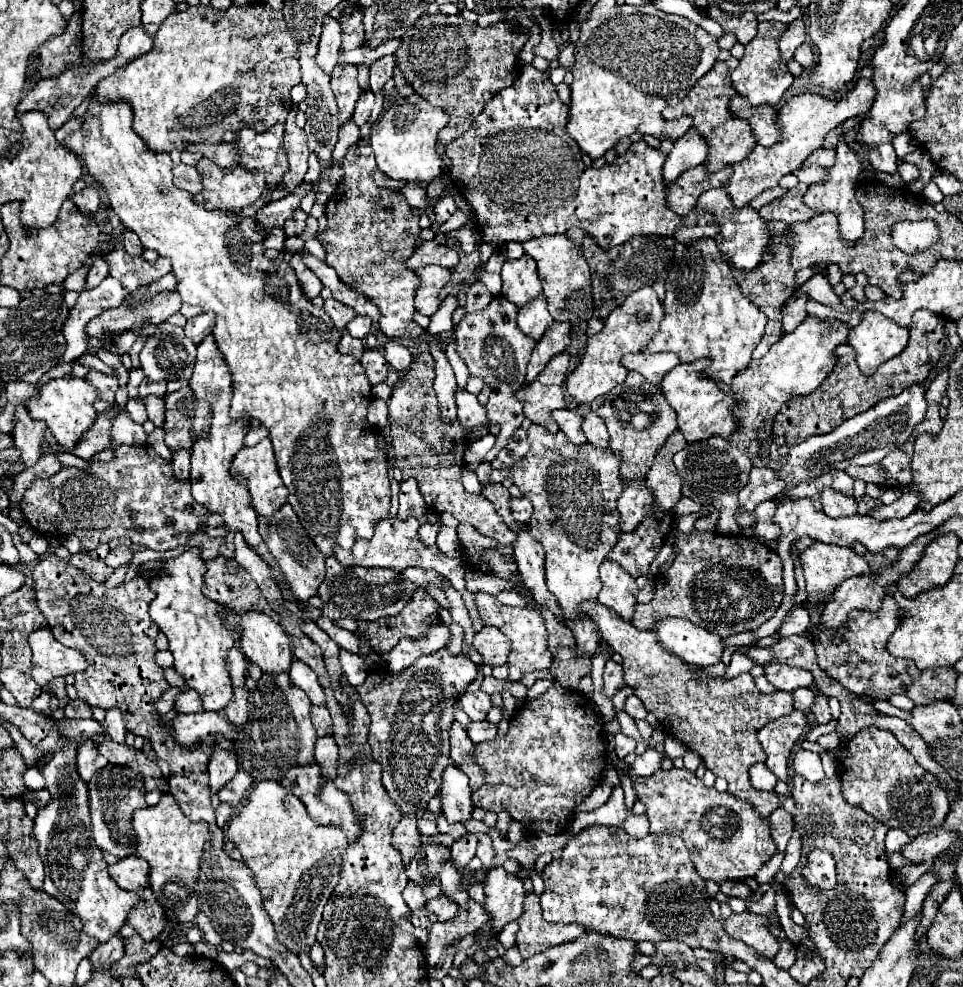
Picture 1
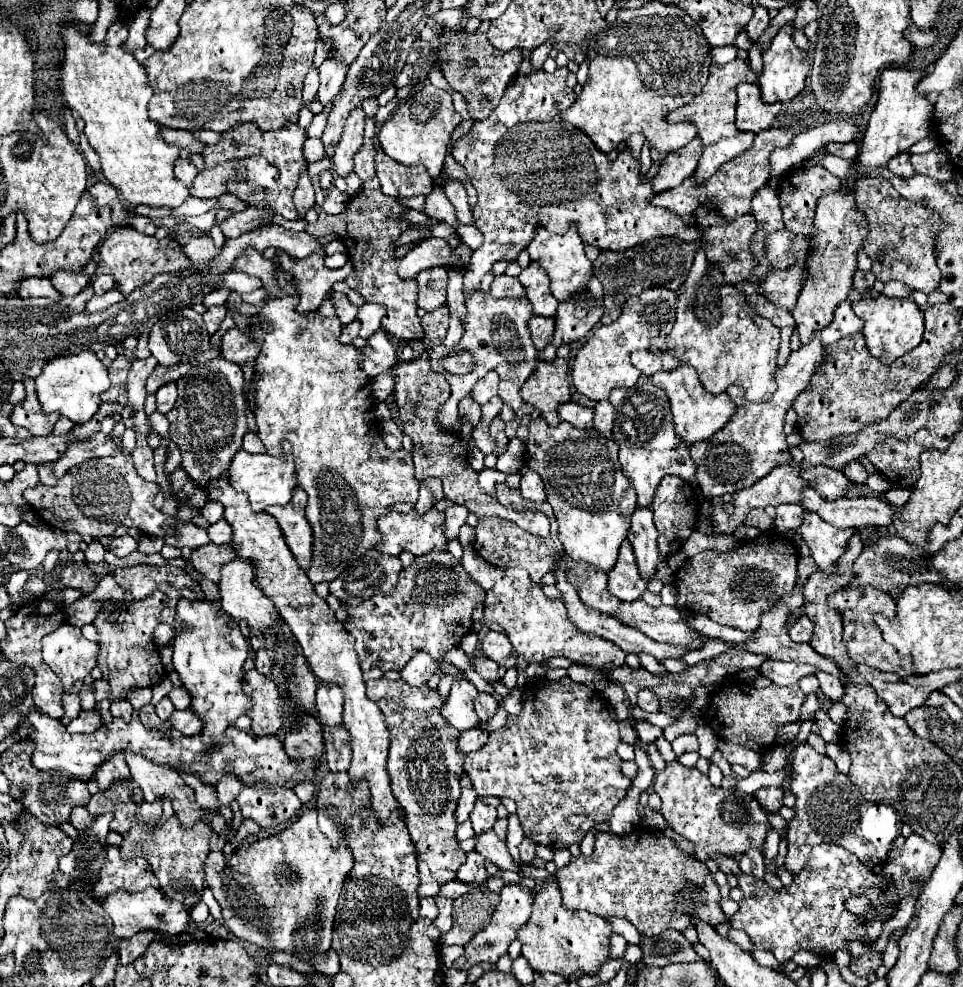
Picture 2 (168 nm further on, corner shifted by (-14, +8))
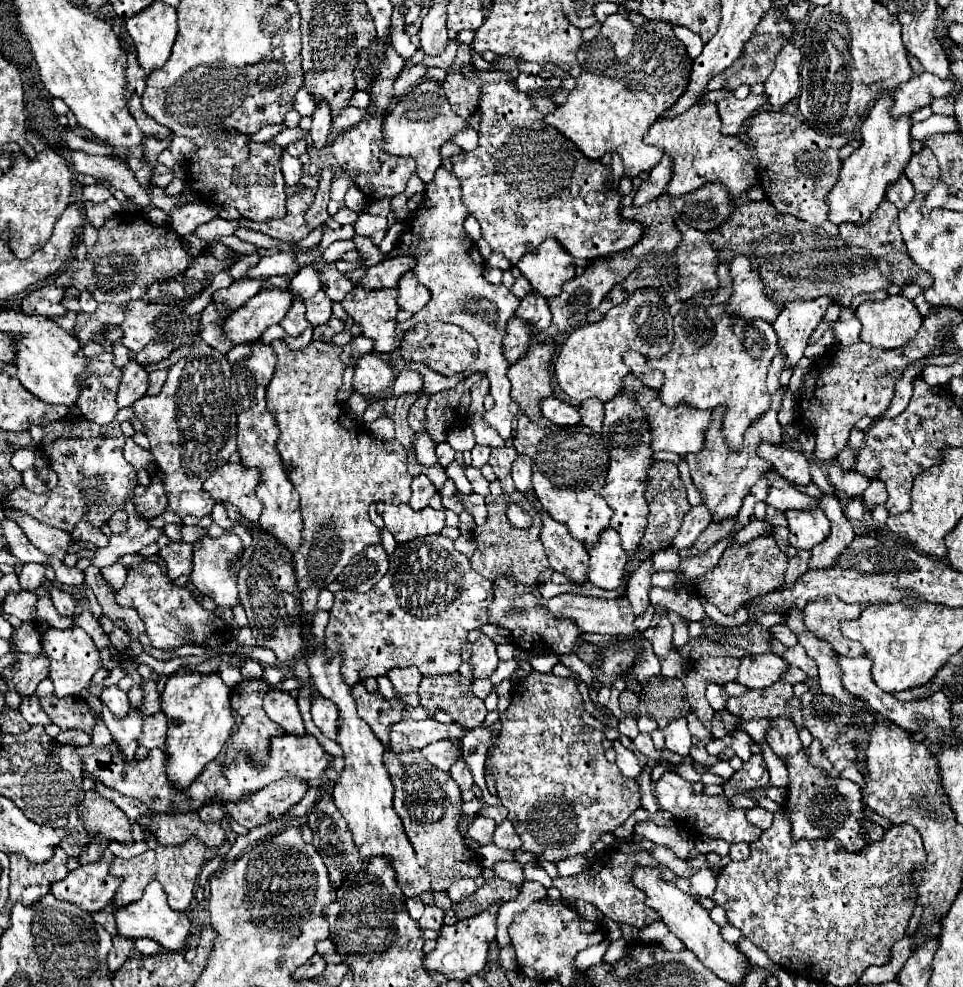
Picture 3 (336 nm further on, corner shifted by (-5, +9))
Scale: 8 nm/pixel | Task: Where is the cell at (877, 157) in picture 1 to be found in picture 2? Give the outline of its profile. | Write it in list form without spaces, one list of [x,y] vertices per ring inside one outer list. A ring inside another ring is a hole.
[[[904,152],[904,156],[896,156],[896,160],[892,160],[892,164],[888,164],[888,168],[890,168],[892,174],[896,174],[900,178],[912,178],[916,174],[912,164],[910,164],[910,154],[908,152]]]

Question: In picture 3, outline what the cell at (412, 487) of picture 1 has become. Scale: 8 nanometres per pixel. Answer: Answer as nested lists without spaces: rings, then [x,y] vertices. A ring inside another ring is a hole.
[[[419,475],[413,479],[413,495],[411,495],[411,501],[409,505],[417,511],[417,509],[423,509],[429,505],[429,499],[437,493],[435,485],[425,477],[425,475]]]

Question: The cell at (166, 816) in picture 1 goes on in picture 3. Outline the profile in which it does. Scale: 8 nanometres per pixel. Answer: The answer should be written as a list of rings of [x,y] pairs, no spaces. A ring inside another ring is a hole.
[[[189,837],[185,843],[181,845],[159,845],[155,849],[147,849],[145,853],[133,857],[133,859],[121,859],[115,857],[111,863],[109,873],[111,875],[119,875],[123,877],[123,883],[119,885],[115,897],[113,897],[113,907],[125,907],[131,901],[137,901],[137,897],[141,897],[143,889],[151,883],[151,881],[159,881],[167,901],[171,905],[171,909],[177,911],[185,911],[193,899],[193,887],[195,887],[195,879],[201,873],[201,865],[205,863],[205,845],[199,841],[199,837]]]

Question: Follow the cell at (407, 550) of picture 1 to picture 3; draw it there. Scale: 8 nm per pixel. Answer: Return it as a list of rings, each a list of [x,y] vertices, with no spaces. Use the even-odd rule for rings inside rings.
[[[379,503],[377,513],[383,517],[385,529],[391,531],[399,545],[417,537],[441,533],[445,527],[445,511],[435,511],[433,507],[413,511],[409,505]]]

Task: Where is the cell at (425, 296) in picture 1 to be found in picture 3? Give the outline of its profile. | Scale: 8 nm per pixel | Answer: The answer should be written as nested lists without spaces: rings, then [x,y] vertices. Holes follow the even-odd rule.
[[[407,271],[401,281],[399,281],[399,297],[397,297],[397,305],[401,309],[407,309],[411,313],[417,313],[419,309],[425,307],[425,303],[429,301],[429,291],[427,287],[423,287],[417,279],[413,271]]]

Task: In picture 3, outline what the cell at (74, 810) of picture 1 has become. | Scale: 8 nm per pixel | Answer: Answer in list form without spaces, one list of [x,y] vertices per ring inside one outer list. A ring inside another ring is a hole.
[[[157,881],[147,885],[147,889],[145,889],[145,893],[139,901],[129,903],[127,907],[121,907],[121,909],[113,909],[113,917],[115,917],[115,923],[117,923],[117,933],[121,937],[127,937],[127,939],[147,937],[147,939],[157,941],[161,947],[165,947],[169,951],[183,951],[185,945],[187,945],[187,937],[191,933],[191,927],[193,927],[191,921],[183,913],[173,911],[167,905],[163,889]]]

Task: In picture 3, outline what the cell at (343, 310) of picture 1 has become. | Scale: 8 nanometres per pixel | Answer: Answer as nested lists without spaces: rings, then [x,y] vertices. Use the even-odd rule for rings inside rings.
[[[323,289],[317,291],[317,295],[313,295],[311,299],[305,301],[307,305],[307,321],[311,325],[323,325],[333,317],[333,305],[331,299],[327,297],[327,293]]]

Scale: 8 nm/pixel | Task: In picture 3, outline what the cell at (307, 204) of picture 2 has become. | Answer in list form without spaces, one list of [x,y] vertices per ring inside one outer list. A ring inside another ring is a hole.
[[[289,153],[281,155],[281,169],[283,169],[283,177],[287,187],[295,187],[301,181],[303,175],[303,165],[297,157],[291,157]]]

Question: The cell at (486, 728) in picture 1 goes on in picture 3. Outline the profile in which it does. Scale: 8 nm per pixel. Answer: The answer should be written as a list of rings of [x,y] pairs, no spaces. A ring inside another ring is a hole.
[[[451,739],[431,743],[423,747],[421,753],[429,763],[433,763],[437,769],[443,769],[443,771],[449,771],[455,765],[455,761],[461,759],[461,747],[457,747]]]

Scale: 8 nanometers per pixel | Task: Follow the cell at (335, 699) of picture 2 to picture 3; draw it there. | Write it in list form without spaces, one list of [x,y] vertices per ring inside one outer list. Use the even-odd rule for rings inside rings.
[[[315,697],[311,703],[311,715],[313,715],[313,723],[323,731],[323,735],[335,739],[337,717],[339,717],[335,703],[329,703],[323,697]]]

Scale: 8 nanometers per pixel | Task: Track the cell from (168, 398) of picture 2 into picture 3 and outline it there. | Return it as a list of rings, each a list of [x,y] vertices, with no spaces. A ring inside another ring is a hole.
[[[167,369],[151,371],[149,373],[149,389],[147,389],[147,395],[159,395],[159,391],[163,389],[163,383],[165,381],[167,381]]]

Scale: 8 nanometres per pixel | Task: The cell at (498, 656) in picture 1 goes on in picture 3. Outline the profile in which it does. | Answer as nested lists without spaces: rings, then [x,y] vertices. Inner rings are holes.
[[[479,635],[479,639],[473,643],[473,655],[471,655],[471,671],[473,677],[491,677],[493,671],[497,669],[499,657],[497,657],[497,645],[487,637],[487,635]]]

